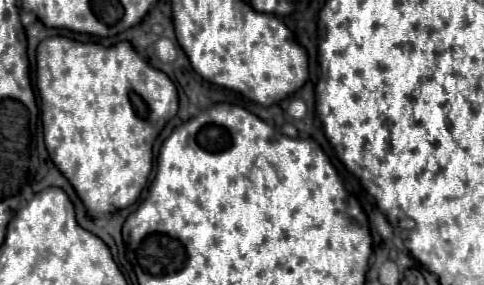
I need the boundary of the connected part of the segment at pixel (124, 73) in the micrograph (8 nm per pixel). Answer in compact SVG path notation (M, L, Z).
M48 37L38 45L36 77L46 149L54 165L74 185L90 217L114 213L136 203L152 169L154 139L178 113L178 91L170 77L148 65L128 41L104 47L100 43L82 43L68 37Z

